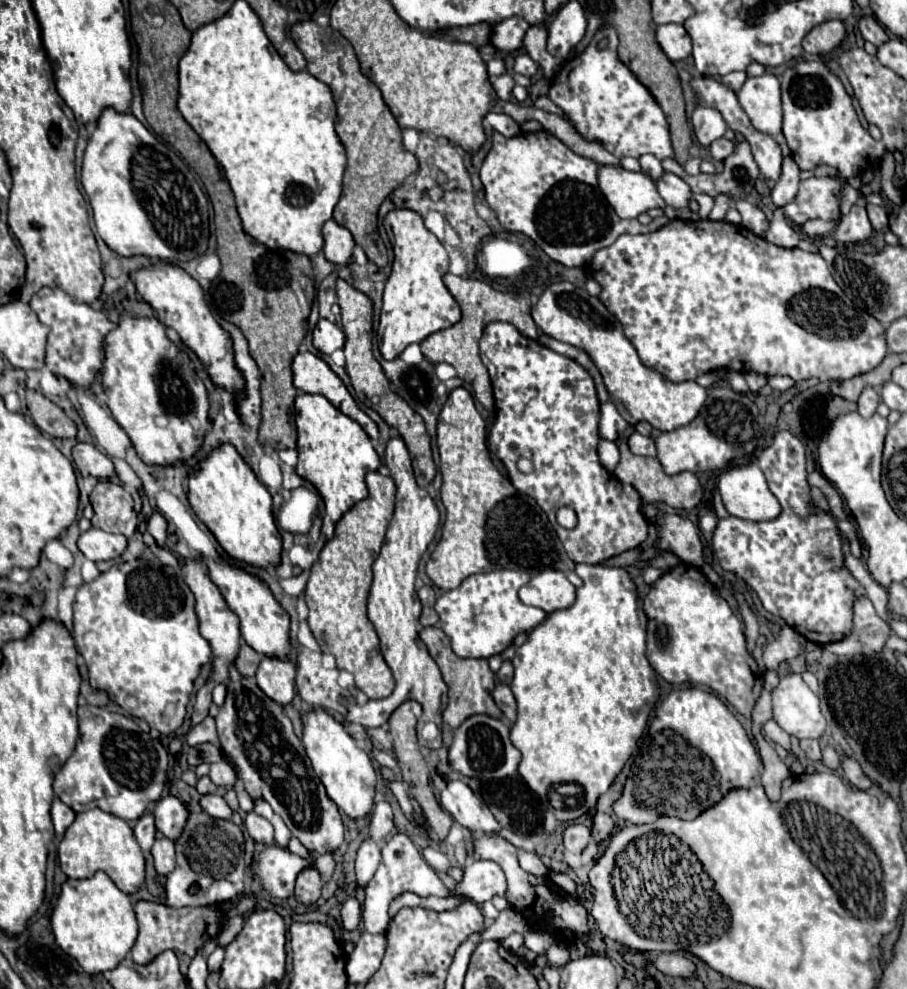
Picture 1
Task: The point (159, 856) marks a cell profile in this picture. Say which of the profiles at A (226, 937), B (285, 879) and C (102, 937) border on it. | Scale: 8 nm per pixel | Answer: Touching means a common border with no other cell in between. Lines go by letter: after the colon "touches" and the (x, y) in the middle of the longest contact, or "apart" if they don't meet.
A: apart
B: apart
C: apart

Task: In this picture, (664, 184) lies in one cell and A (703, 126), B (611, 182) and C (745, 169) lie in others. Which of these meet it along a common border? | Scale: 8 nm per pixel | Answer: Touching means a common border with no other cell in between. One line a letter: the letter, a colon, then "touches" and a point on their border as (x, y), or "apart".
A: apart
B: touches (665, 201)
C: touches (682, 179)

